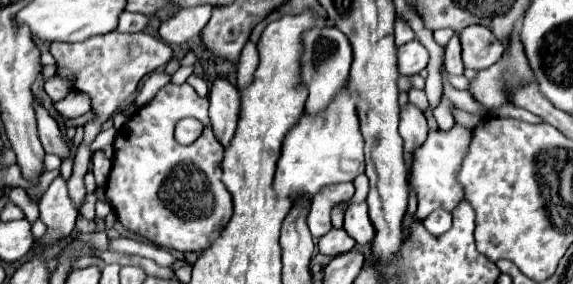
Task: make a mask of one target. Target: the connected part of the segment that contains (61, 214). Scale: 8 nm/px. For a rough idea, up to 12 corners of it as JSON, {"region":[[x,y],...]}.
{"region":[[62,176],[38,206],[48,226],[40,246],[68,238],[78,210]]}

